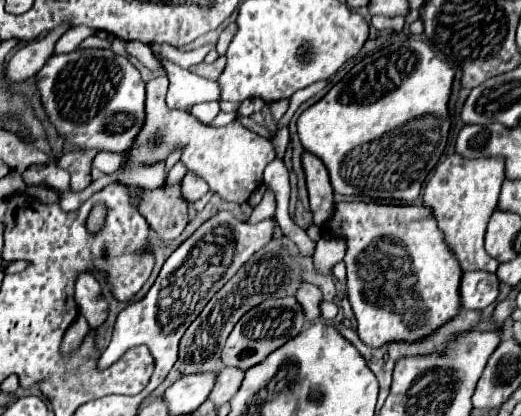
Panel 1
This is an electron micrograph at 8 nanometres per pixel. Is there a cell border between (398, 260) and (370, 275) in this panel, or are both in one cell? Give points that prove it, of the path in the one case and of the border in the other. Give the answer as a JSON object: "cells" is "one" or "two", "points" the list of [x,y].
{"cells":"one","points":[[384,268]]}

